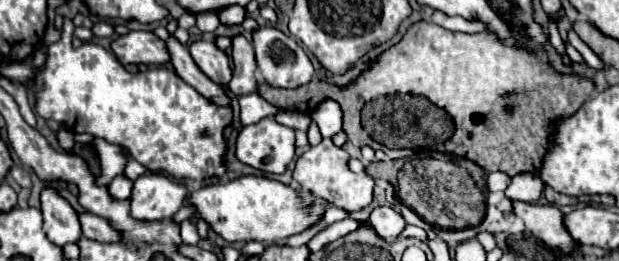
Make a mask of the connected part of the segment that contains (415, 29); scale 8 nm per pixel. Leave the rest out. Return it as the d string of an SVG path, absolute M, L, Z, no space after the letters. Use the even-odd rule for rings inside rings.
M432 22L412 24L398 44L382 52L374 62L370 62L366 72L344 88L320 80L292 90L274 88L266 82L258 86L258 94L278 110L312 114L322 100L336 100L344 114L342 128L348 140L358 148L372 146L374 150L386 148L374 142L360 126L362 106L372 98L390 94L426 96L454 120L454 134L438 146L440 152L446 150L448 154L464 156L486 172L500 170L510 178L520 172L540 170L540 160L544 158L544 150L548 150L548 122L576 114L592 92L592 82L574 74L556 74L534 54L502 44L490 32L452 32ZM506 92L514 92L514 96L502 98ZM508 106L512 106L512 112L508 112Z

